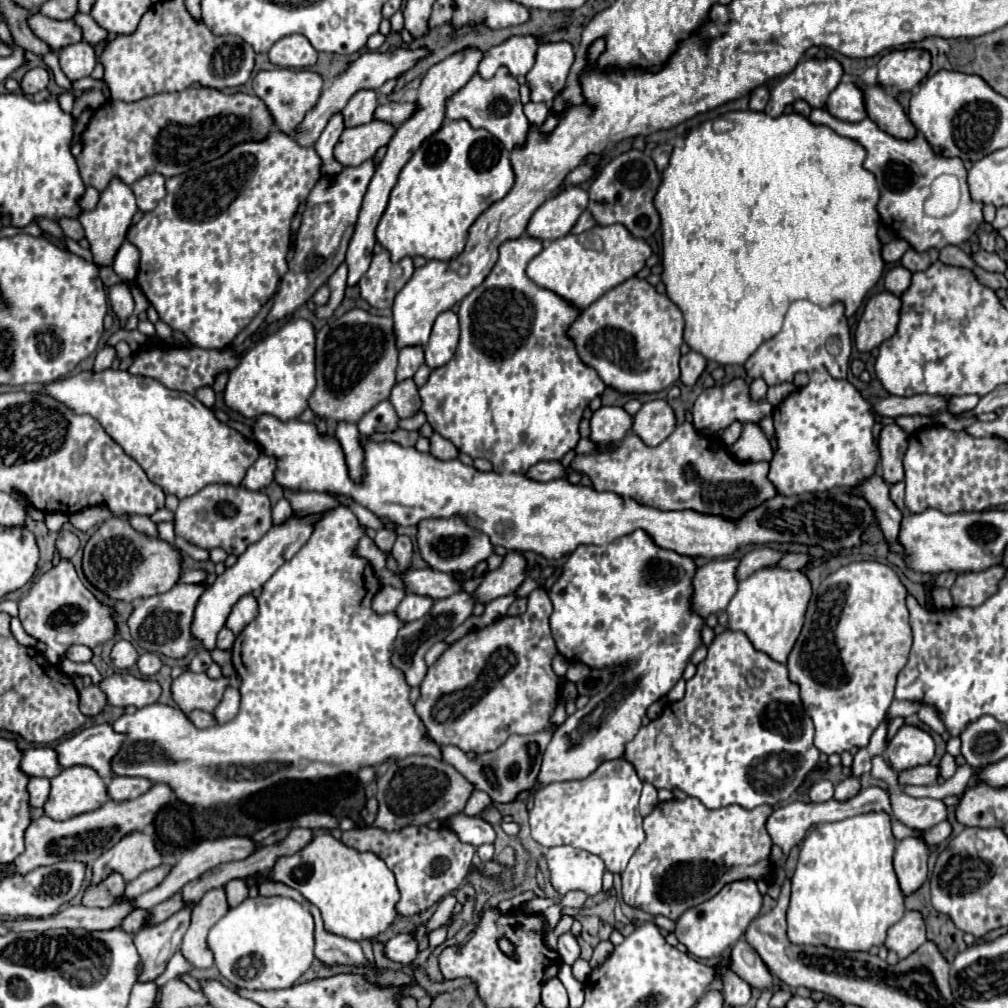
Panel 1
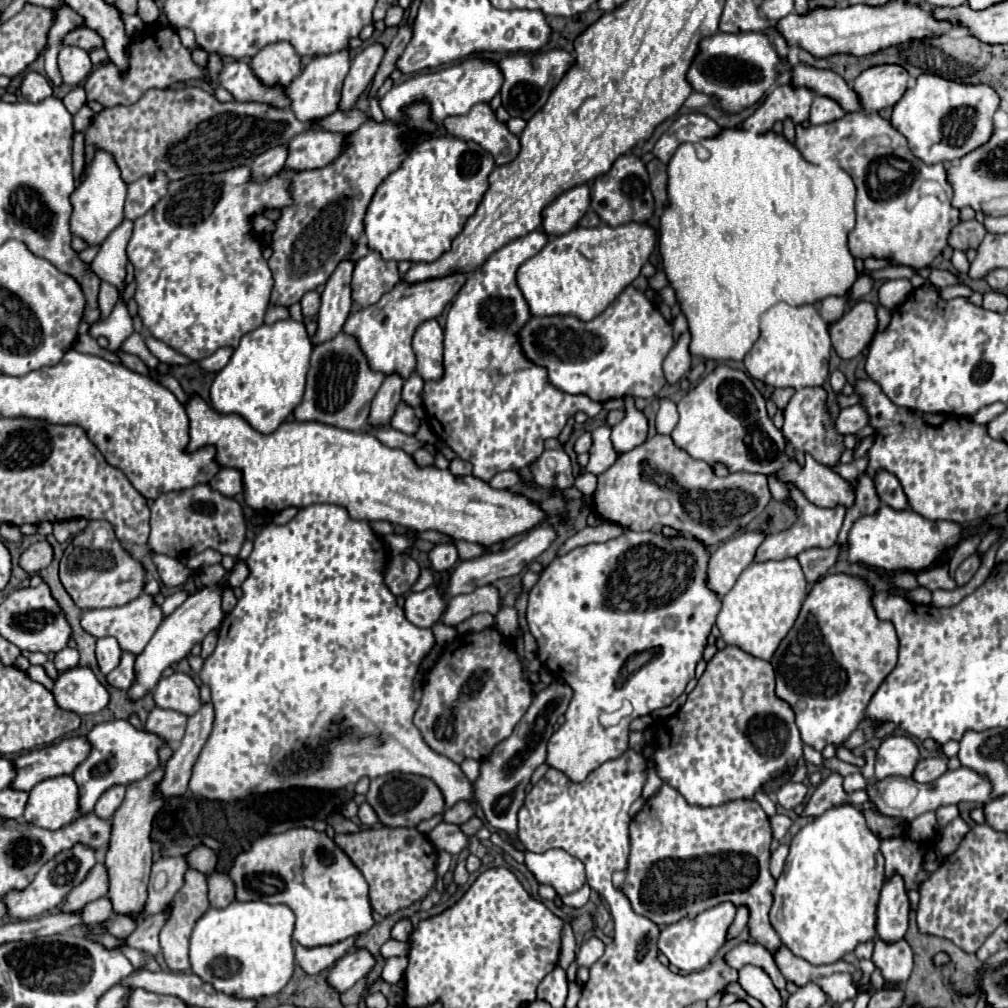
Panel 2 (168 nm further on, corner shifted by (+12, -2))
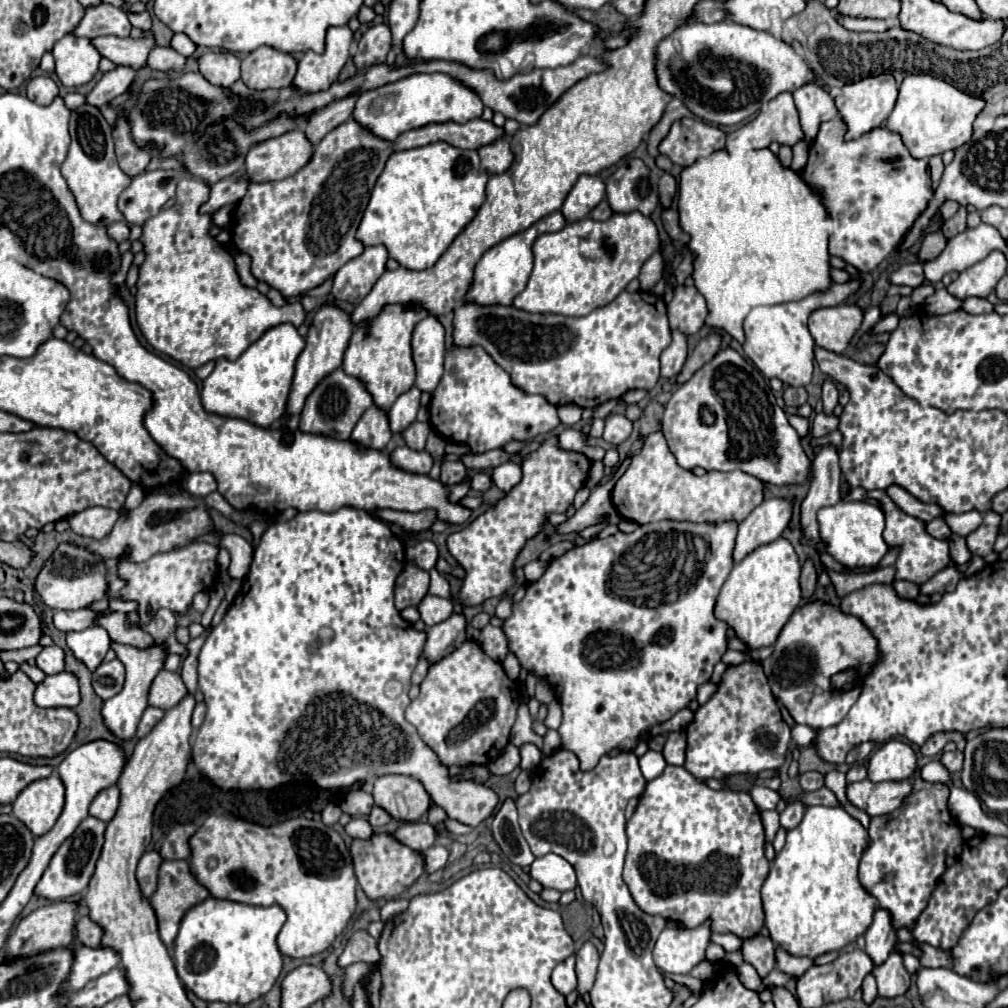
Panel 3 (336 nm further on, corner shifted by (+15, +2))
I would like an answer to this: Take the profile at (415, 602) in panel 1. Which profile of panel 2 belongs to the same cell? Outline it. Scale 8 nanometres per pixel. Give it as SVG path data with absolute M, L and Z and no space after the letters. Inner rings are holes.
M436 586L422 592L412 592L404 602L404 616L408 622L420 628L430 628L446 610L446 600Z

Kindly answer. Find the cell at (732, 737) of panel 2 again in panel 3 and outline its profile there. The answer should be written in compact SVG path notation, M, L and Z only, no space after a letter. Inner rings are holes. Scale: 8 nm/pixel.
M745 662L731 666L719 684L719 690L695 712L695 720L687 728L685 768L697 780L721 780L727 774L775 770L783 766L789 742L789 726L781 718L761 664Z

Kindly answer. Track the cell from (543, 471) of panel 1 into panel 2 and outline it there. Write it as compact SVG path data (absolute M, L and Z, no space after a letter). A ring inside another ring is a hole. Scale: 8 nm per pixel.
M508 470L508 472L496 474L496 476L490 480L490 484L492 484L492 488L510 490L510 488L514 488L514 486L518 484L518 480L522 480L522 476L520 476L516 470Z

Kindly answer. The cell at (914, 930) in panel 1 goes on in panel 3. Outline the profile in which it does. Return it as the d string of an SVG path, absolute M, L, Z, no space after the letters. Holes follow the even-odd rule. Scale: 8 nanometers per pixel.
M891 952L889 958L873 968L873 976L879 982L879 996L881 998L897 998L907 994L911 974L903 966L903 958L897 952Z

